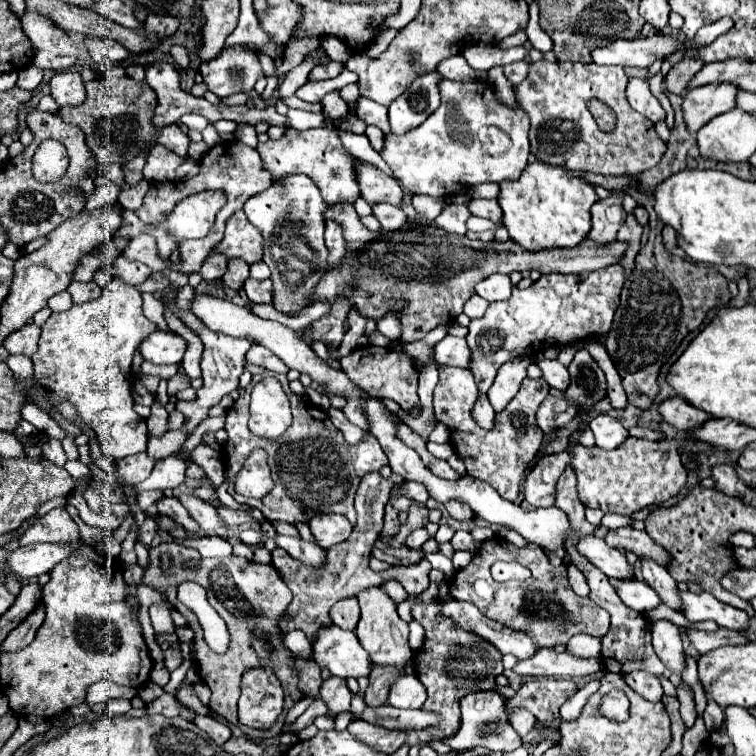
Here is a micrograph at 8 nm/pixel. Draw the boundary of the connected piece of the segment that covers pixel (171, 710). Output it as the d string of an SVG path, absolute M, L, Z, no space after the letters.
M163 693L161 697L157 697L153 703L149 703L149 711L147 713L161 713L161 715L167 715L167 717L183 717L183 719L193 719L195 711L187 709L185 705L181 705L173 695L167 695Z

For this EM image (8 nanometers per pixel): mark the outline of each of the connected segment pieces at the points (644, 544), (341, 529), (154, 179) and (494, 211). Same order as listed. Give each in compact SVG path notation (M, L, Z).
M621 527L621 529L615 529L615 531L609 531L605 535L605 543L609 547L615 547L615 549L625 549L625 551L631 551L635 555L641 555L641 557L649 557L649 559L655 559L657 563L665 565L669 555L667 551L663 551L661 547L657 547L649 535L645 531L637 531L633 527Z
M333 513L315 515L313 519L309 519L309 527L315 541L325 551L337 543L343 543L353 530L353 526L343 515L333 515Z
M155 145L149 155L147 155L147 163L143 169L143 175L149 183L163 183L163 181L173 181L175 179L175 169L179 165L183 165L184 159L179 155L173 155L173 151L169 151L167 147Z
M471 199L467 207L475 217L485 217L485 219L491 219L493 223L499 223L503 215L497 199Z

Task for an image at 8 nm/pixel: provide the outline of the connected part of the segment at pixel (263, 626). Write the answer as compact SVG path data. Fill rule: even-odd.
M165 541L159 543L155 547L149 549L149 565L145 567L145 575L143 575L143 585L165 593L169 603L187 619L187 625L193 629L195 637L193 637L193 645L195 645L195 667L199 673L199 679L209 685L209 689L213 691L211 695L211 711L225 717L227 723L239 727L249 739L269 739L269 737L277 737L282 733L283 723L287 711L303 699L301 691L299 691L299 675L295 671L295 657L293 653L283 645L283 637L285 633L281 631L281 619L285 619L285 607L291 601L291 591L289 587L279 579L277 571L273 565L259 565L255 561L243 559L243 557L213 557L213 559L205 559L201 557L195 549L187 549L183 545L177 545L173 541ZM155 551L167 551L173 557L173 575L163 577L159 563L157 563L157 555ZM183 561L199 561L197 569L183 569ZM183 581L195 581L201 583L207 589L207 599L211 603L211 607L225 619L227 629L231 633L231 647L225 655L217 655L213 653L205 639L203 639L203 631L199 627L199 621L195 617L195 613L187 607L183 607L177 601L177 585ZM249 667L269 667L277 679L281 681L281 687L287 695L287 705L279 715L277 723L267 729L267 731L257 731L257 729L249 729L243 727L237 719L237 699L241 695L241 675L245 671L249 671ZM205 671L205 673L203 673Z

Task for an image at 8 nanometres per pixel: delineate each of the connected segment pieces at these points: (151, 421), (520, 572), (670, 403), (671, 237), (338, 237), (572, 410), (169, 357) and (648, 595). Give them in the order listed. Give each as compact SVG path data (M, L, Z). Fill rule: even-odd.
M153 405L153 411L151 411L151 417L147 419L147 429L149 429L149 435L163 435L167 431L167 417L169 413L163 409L163 407L157 407Z
M497 561L491 567L491 573L493 573L495 581L511 581L511 579L525 581L531 575L531 571L527 567L523 567L519 563L505 563L505 561Z
M669 397L669 399L661 401L659 415L665 423L669 423L681 431L689 431L693 427L699 427L703 421L707 421L711 417L705 411L691 407L687 401L683 401L679 397Z
M665 225L665 227L663 227L663 231L661 231L661 239L663 239L663 247L665 247L667 251L671 251L671 249L675 249L675 247L677 247L677 237L675 237L673 227Z
M329 219L327 229L325 229L325 245L329 249L329 265L341 263L341 257L345 257L345 237L341 235L341 225L337 221Z
M553 397L545 399L537 411L537 425L543 429L543 433L553 433L567 425L577 413L577 407L573 403L567 403L563 397Z
M155 331L149 337L145 337L139 345L139 353L143 361L165 365L165 363L179 363L183 359L183 353L187 349L187 343L179 335Z
M609 579L609 581L613 583L621 601L639 613L651 611L661 605L661 597L645 581L621 581L621 579Z

